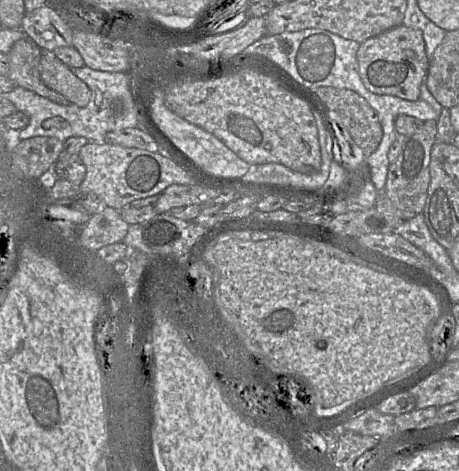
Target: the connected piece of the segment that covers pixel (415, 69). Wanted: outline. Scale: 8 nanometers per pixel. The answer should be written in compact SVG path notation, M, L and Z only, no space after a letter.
M404 25L394 27L362 42L356 58L359 76L370 92L397 96L408 101L420 99L420 86L426 81L430 62L422 31Z

